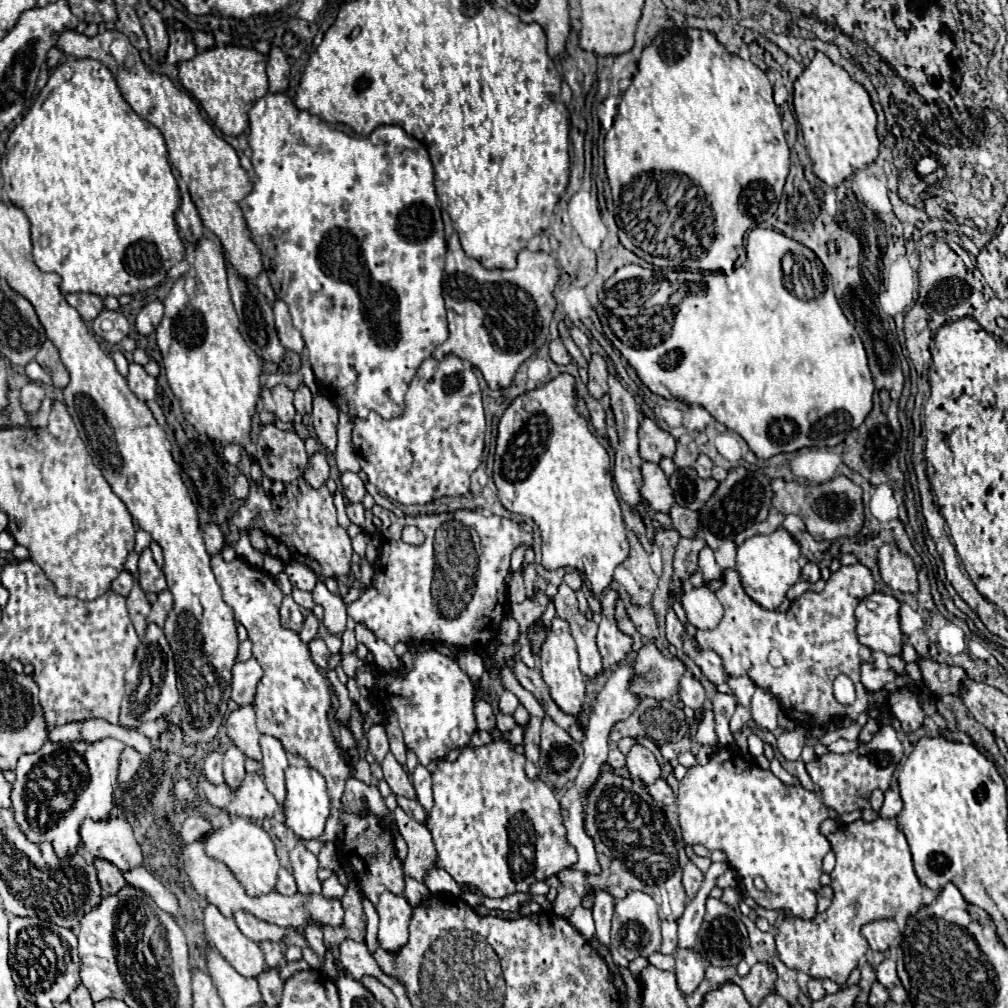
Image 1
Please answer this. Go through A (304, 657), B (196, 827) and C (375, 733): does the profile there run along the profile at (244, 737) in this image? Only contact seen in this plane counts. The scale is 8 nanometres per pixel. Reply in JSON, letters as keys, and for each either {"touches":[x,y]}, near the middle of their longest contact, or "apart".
{"A":{"touches":[256,720]},"B":"apart","C":"apart"}

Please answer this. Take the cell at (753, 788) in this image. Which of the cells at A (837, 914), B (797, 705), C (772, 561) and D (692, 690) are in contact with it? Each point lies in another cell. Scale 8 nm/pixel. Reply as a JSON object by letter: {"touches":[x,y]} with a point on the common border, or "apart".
{"A":{"touches":[800,917]},"B":"apart","C":"apart","D":"apart"}

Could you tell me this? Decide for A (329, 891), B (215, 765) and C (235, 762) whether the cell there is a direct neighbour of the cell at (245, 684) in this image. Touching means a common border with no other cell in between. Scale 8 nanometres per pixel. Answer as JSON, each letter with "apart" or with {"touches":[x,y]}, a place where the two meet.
{"A":"apart","B":"apart","C":"apart"}

